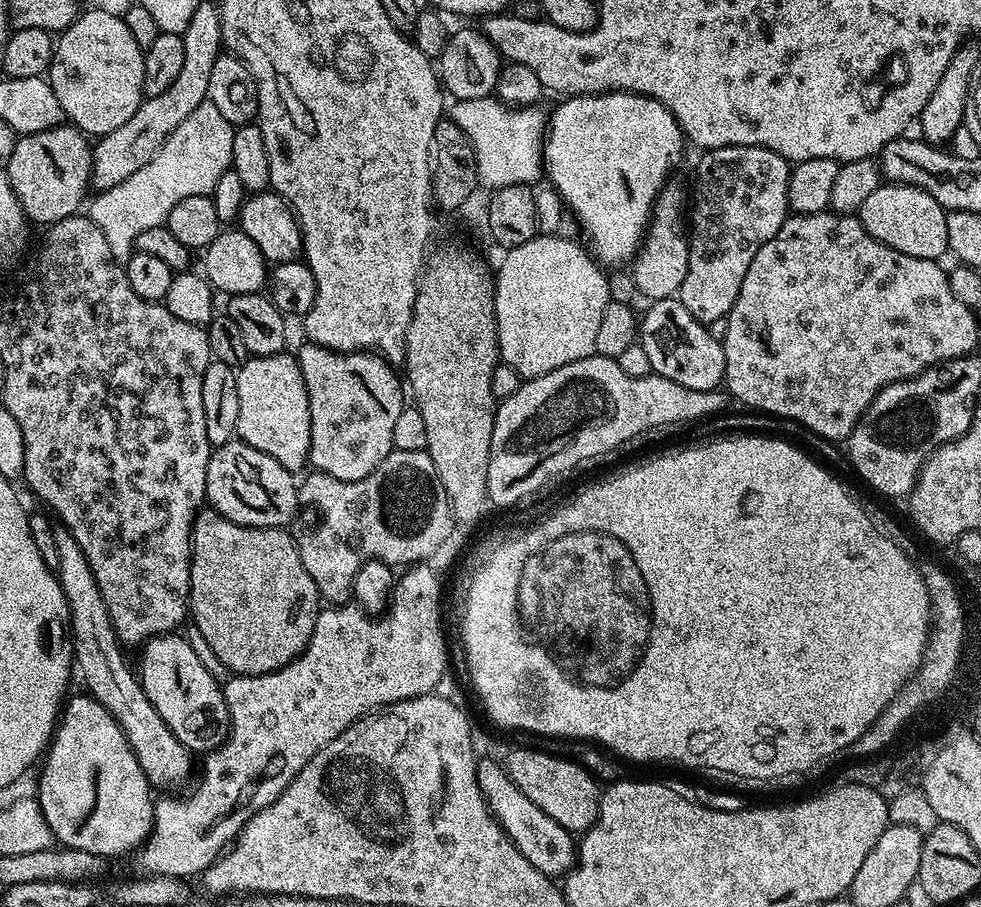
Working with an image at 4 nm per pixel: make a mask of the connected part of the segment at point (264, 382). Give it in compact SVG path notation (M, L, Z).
M283 351L273 356L251 357L236 369L236 381L238 382L236 436L254 446L254 450L270 454L270 458L274 458L274 462L281 464L288 472L299 473L299 468L308 464L310 454L310 402L306 394L306 382L302 378L302 370L295 355Z

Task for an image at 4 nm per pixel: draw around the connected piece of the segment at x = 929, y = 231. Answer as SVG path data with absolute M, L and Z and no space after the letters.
M881 183L880 188L862 202L858 215L862 226L873 238L902 254L939 261L940 255L948 252L948 212L935 198L926 194L926 190L912 184Z

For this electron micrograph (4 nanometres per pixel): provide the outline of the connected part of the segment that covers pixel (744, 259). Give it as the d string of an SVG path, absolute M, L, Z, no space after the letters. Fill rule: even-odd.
M758 146L713 148L705 151L701 156L704 157L696 164L696 193L690 196L688 269L686 270L686 278L680 287L678 298L682 302L682 306L686 306L686 310L690 310L690 314L694 314L694 318L698 318L702 324L712 326L715 325L715 320L723 321L727 317L728 311L732 309L734 302L738 298L738 294L742 290L742 278L746 278L746 270L750 270L750 262L754 262L754 254L758 254L758 250L762 250L762 246L766 242L770 242L770 238L774 238L774 234L778 234L782 222L787 220L790 215L788 207L788 174L790 164L789 161L783 160L778 154L774 154L774 150L766 150Z

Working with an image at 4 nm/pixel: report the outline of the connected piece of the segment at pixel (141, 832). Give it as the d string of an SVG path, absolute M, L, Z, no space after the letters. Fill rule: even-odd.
M89 694L67 697L52 742L43 757L44 769L40 772L40 785L34 792L40 802L40 809L50 826L53 837L63 847L86 850L95 856L111 858L135 853L152 832L152 810L154 788L149 784L142 766L138 764L134 750L127 741L126 734L102 706L101 702Z

